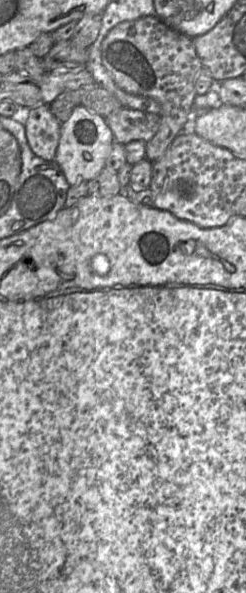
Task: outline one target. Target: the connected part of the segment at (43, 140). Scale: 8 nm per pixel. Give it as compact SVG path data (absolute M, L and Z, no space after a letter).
M37 105L24 110L22 119L30 149L41 159L54 160L61 123L51 113L49 105Z

